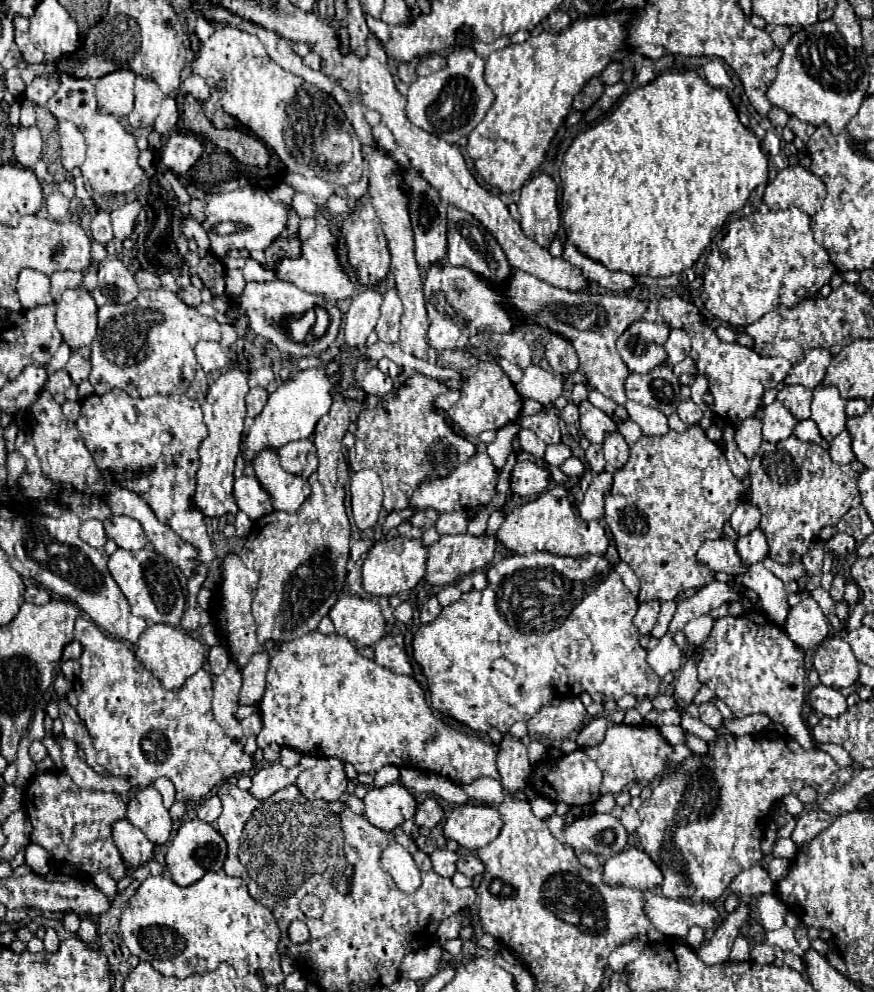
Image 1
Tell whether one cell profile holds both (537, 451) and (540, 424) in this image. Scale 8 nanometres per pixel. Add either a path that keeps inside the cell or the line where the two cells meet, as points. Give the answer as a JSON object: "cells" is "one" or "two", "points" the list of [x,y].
{"cells":"two","points":[[521,428],[530,429],[530,431],[534,431],[534,433],[536,433],[536,435],[542,441],[544,441],[544,443],[547,444]]}

